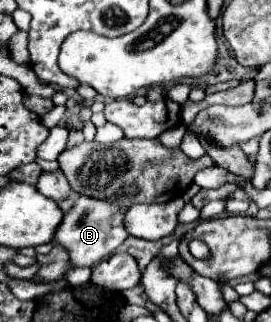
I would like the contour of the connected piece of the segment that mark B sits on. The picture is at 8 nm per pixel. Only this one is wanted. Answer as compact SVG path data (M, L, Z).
M80 195L74 207L64 215L64 221L60 223L54 237L54 241L68 251L70 267L94 267L104 257L114 253L128 237L122 225L122 217L124 217L124 211L120 209L118 201L98 201L98 199Z

